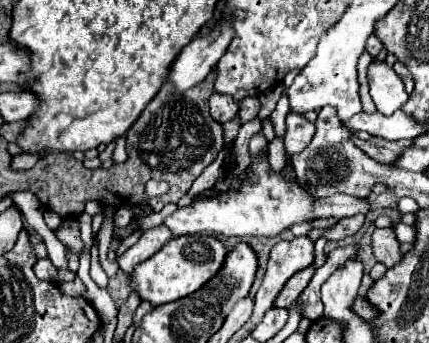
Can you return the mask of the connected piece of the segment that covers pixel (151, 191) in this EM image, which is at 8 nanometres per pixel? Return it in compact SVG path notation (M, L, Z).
M149 181L147 185L145 185L145 193L147 193L147 197L151 199L151 197L157 197L157 195L163 195L163 193L167 193L169 191L169 183L167 181Z

